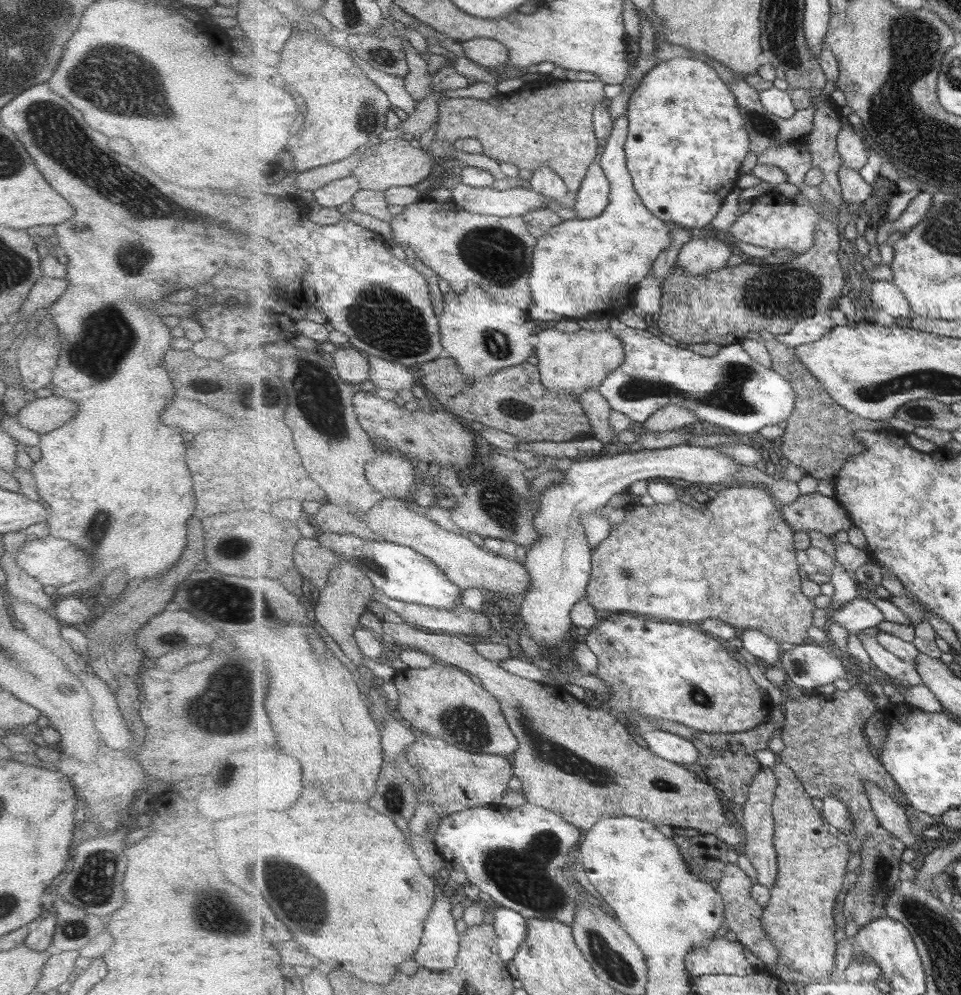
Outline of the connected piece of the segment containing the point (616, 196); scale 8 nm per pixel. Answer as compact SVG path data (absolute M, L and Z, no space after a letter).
M627 114L618 116L614 120L612 136L608 138L600 159L601 167L610 181L611 204L605 213L591 220L563 220L538 237L530 286L534 302L549 312L562 314L565 318L573 320L589 319L590 312L599 312L599 310L606 311L601 314L603 318L617 317L625 308L633 307L633 295L637 284L649 277L649 273L654 268L654 262L673 242L669 224L657 219L657 216L645 207L641 196L636 191L625 153L629 127L630 120Z

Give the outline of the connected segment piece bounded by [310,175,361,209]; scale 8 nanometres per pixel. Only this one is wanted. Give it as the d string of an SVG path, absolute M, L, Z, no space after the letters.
M355 176L340 179L319 188L310 196L323 208L335 209L341 204L352 203L355 194L360 191L360 183Z

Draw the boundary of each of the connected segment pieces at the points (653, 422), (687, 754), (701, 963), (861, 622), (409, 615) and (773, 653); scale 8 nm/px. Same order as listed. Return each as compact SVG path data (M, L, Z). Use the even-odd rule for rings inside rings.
M666 406L649 417L647 422L638 424L635 430L638 437L649 432L679 431L698 424L698 417L694 412L682 406Z
M661 728L645 732L642 737L647 742L653 754L657 754L664 760L672 761L674 764L698 764L699 750L693 741L685 737L667 732Z
M719 937L709 946L700 946L688 954L688 972L693 979L717 974L752 975L756 966L749 962L745 949L746 946L738 940L729 941Z
M855 597L851 602L846 602L837 609L837 612L829 613L830 621L843 626L850 633L861 633L863 630L875 628L885 622L887 618L870 600Z
M378 590L373 599L385 604L406 623L421 631L450 636L478 636L491 630L491 622L485 616L485 612L480 611L475 614L460 602L454 609L430 607L395 600Z
M747 630L742 635L742 647L755 656L762 667L778 666L783 656L779 642L759 630Z

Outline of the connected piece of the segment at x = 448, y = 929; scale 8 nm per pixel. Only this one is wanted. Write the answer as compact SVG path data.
M443 893L437 900L425 923L420 950L414 960L420 968L430 971L446 971L456 964L460 953L460 940L455 918L451 914L451 902Z

